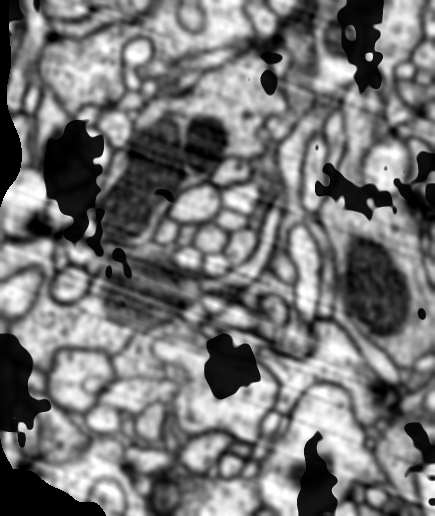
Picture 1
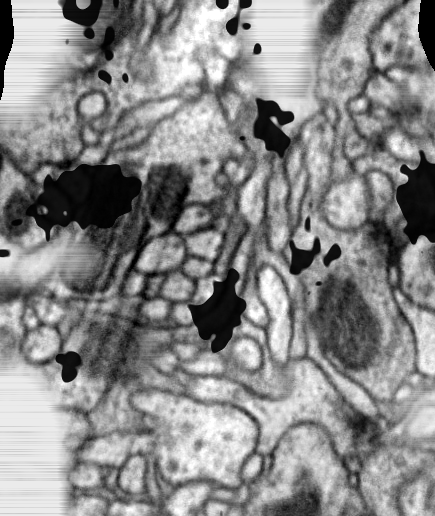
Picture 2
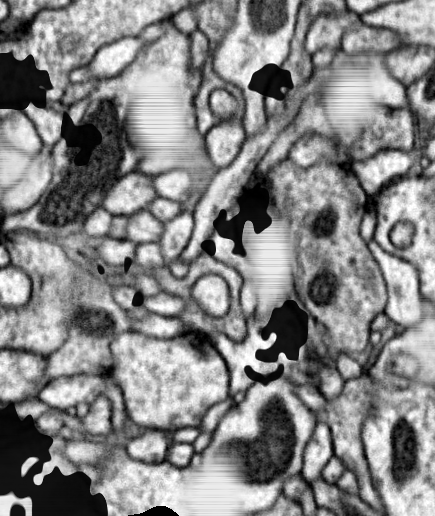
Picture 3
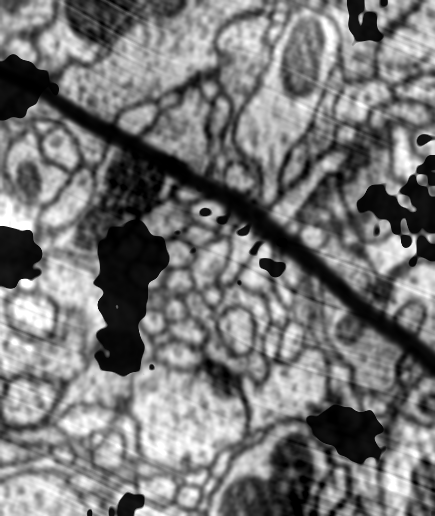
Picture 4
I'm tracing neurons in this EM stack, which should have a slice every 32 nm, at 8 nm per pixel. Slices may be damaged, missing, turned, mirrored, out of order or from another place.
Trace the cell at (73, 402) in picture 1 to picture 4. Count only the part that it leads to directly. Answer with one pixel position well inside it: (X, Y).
(28, 402)

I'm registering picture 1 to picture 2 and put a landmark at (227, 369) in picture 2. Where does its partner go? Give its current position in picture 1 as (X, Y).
(252, 324)

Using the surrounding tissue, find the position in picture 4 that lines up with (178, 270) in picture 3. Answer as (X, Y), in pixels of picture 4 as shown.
(210, 299)

